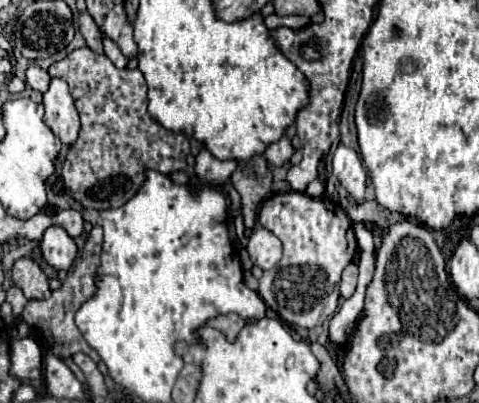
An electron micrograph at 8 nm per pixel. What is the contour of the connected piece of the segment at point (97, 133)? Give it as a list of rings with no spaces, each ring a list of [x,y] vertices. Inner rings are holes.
[[[88,47],[74,49],[66,55],[66,59],[54,63],[48,73],[52,77],[60,77],[68,83],[72,97],[76,99],[76,109],[80,113],[82,129],[78,133],[76,143],[70,145],[68,155],[62,165],[62,181],[66,193],[82,203],[86,209],[106,209],[124,205],[142,185],[144,169],[156,169],[160,173],[182,171],[186,169],[186,157],[190,153],[190,145],[184,133],[164,129],[156,119],[148,115],[148,85],[140,69],[116,69],[106,55],[94,53]]]

